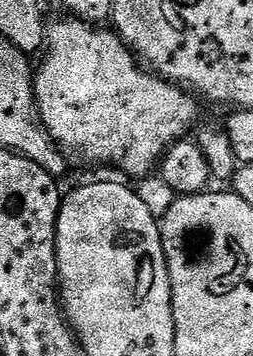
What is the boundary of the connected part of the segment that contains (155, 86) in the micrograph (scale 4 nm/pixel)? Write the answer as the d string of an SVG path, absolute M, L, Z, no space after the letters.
M72 16L64 20L66 22L61 26L61 39L57 42L61 50L49 48L44 51L40 59L41 67L36 67L33 80L33 96L37 99L37 112L41 115L45 131L62 151L70 155L78 154L89 162L106 162L109 166L118 166L134 180L152 175L165 151L174 142L182 141L188 135L185 133L198 125L194 95L146 69L112 29L101 30L105 28L98 28Z

